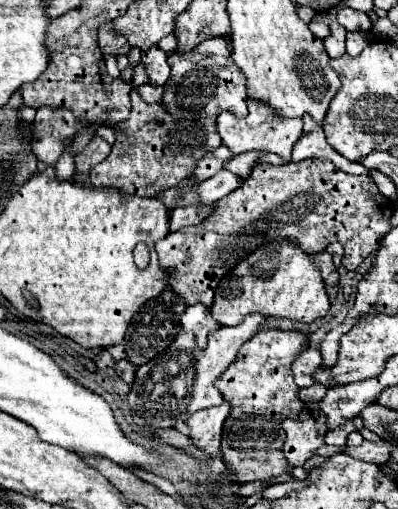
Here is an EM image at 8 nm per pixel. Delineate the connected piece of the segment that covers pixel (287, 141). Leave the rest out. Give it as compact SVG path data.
M247 99L247 107L249 107L249 115L241 121L235 115L231 115L229 111L223 111L217 119L217 131L223 139L223 145L227 145L235 155L245 153L245 151L253 151L253 149L265 149L271 153L281 155L285 161L289 161L291 149L297 143L297 139L301 137L303 131L303 119L295 117L281 117L273 111L273 107L269 107L263 101L255 101L255 99Z

